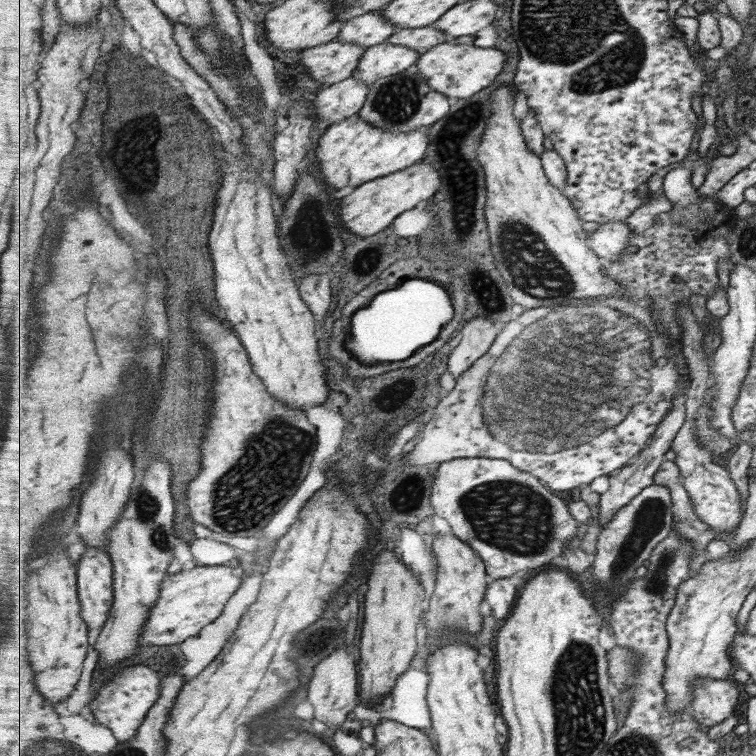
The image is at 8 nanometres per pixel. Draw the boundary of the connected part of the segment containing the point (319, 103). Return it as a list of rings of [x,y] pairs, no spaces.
[[[353,76],[324,87],[315,98],[317,116],[329,126],[340,124],[360,112],[367,102],[369,92],[371,85]]]

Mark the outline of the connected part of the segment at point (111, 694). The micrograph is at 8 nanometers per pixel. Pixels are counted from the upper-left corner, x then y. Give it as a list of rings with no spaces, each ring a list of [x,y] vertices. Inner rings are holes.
[[[147,664],[118,669],[106,684],[97,690],[97,708],[93,713],[94,718],[108,726],[119,742],[135,739],[149,711],[160,699],[162,683],[162,673],[149,668]]]

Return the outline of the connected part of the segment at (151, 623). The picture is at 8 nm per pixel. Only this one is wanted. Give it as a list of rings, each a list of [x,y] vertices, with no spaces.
[[[201,565],[185,570],[164,580],[162,596],[149,614],[150,618],[141,634],[141,644],[174,645],[185,642],[191,636],[199,636],[201,628],[213,624],[223,612],[231,596],[239,590],[243,577],[229,565]]]

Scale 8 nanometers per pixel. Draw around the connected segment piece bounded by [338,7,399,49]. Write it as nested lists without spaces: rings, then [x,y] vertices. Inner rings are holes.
[[[384,7],[348,20],[341,30],[339,40],[345,43],[355,43],[366,49],[387,41],[399,28],[389,19],[385,19],[383,9]]]

